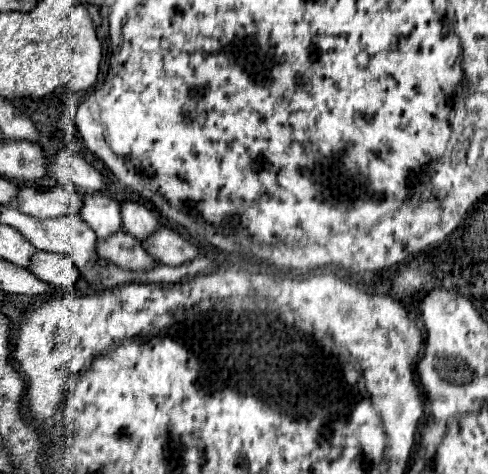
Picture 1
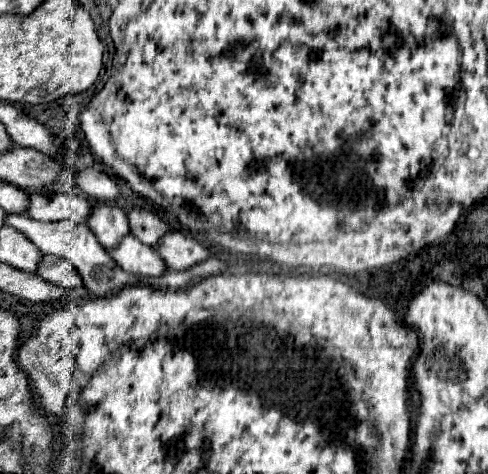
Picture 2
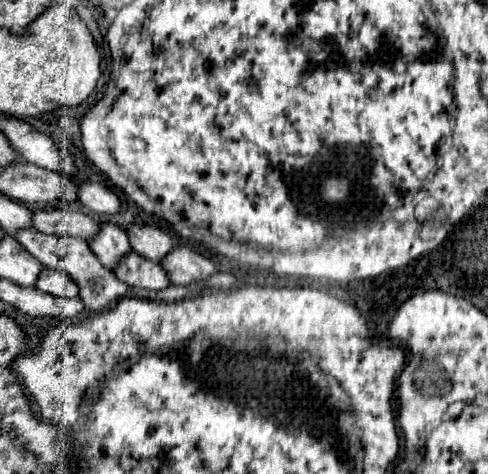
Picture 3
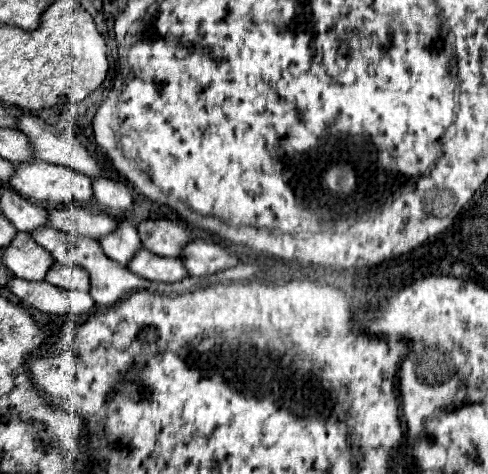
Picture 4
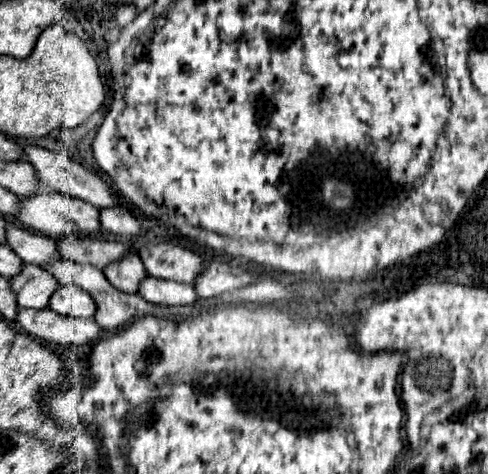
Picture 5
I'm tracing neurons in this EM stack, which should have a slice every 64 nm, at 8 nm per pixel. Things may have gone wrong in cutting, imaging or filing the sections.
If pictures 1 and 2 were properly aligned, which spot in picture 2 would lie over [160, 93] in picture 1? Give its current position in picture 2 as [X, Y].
[160, 93]

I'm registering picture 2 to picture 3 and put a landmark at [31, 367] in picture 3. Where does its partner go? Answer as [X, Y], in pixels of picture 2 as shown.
[38, 358]

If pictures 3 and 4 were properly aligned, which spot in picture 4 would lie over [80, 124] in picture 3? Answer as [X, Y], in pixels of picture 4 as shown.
[85, 115]

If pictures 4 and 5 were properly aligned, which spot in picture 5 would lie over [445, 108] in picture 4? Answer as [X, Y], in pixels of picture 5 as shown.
[439, 117]

